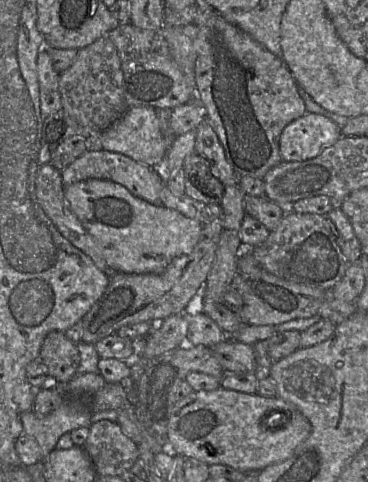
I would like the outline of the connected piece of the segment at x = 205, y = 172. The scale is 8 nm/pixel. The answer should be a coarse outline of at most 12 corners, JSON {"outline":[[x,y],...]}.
{"outline":[[194,152],[184,160],[185,194],[220,205],[224,184]]}

